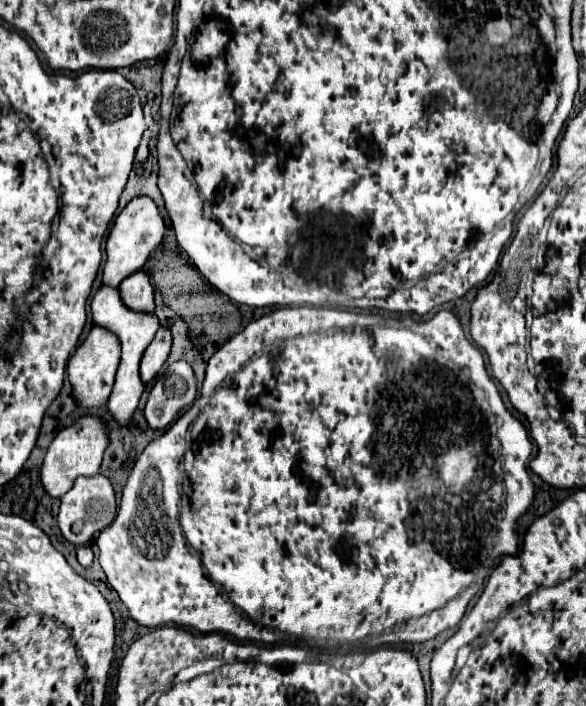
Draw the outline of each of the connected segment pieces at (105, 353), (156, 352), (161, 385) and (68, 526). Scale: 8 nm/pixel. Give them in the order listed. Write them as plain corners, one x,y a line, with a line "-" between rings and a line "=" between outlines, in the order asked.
93,326
93,330
87,334
83,344
77,348
73,358
69,360
69,368
67,368
71,386
73,386
73,398
77,400
77,404
81,408
91,410
91,408
97,408
107,402
107,398
113,390
113,384
115,384
115,372
119,368
119,362
121,362
119,340
113,334
109,334
107,328
=
161,326
141,358
141,378
145,384
149,384
163,368
163,364
169,356
169,350
171,350
171,342
173,342
171,330
167,326
=
177,360
165,368
155,380
145,404
145,418
151,428
163,430
193,404
197,396
193,368
185,360
=
79,476
73,484
73,488
61,496
61,508
59,508
59,528
61,534
75,546
85,546
93,534
101,532
115,520
117,502
115,502
115,490
107,476

